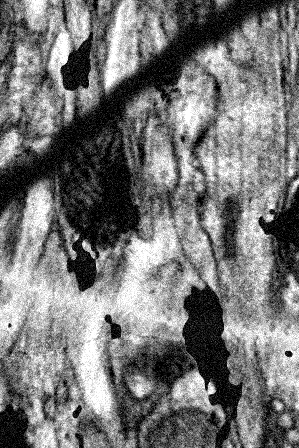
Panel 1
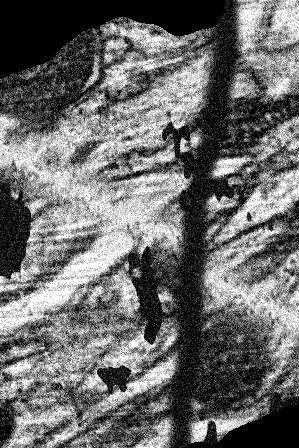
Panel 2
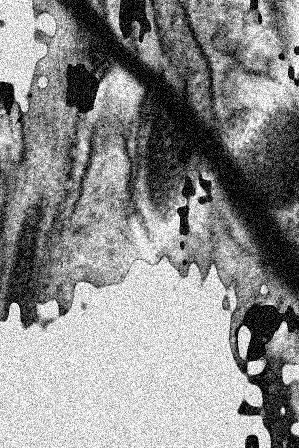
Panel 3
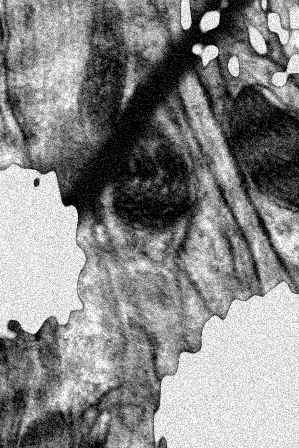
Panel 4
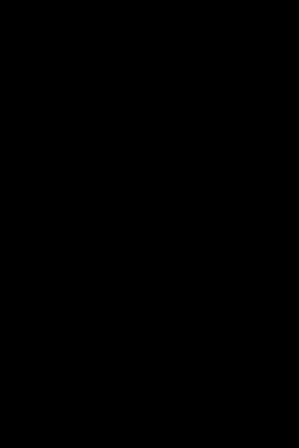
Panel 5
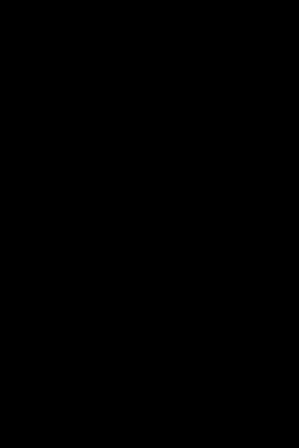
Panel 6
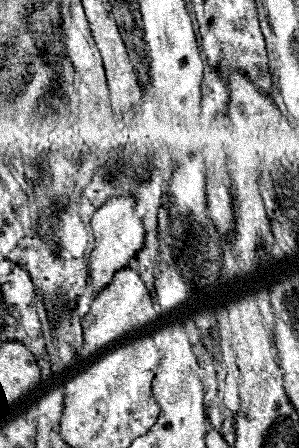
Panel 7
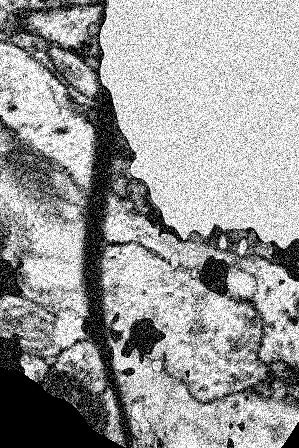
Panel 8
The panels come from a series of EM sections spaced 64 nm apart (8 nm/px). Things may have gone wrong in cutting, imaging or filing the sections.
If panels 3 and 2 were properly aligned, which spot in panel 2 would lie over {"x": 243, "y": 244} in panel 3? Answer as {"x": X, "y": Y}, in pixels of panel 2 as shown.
{"x": 111, "y": 346}

